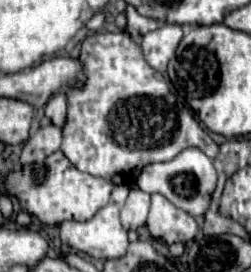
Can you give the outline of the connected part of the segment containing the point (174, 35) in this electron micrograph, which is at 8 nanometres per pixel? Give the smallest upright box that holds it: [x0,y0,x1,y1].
[142,24,184,72]

